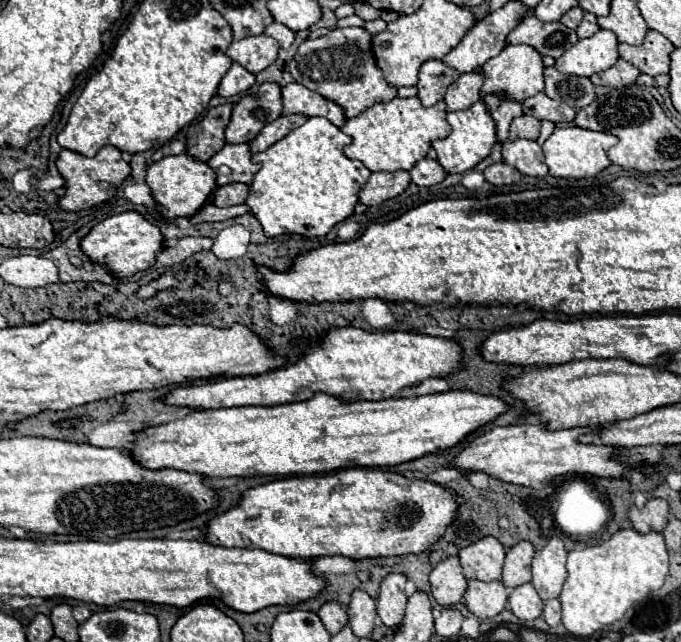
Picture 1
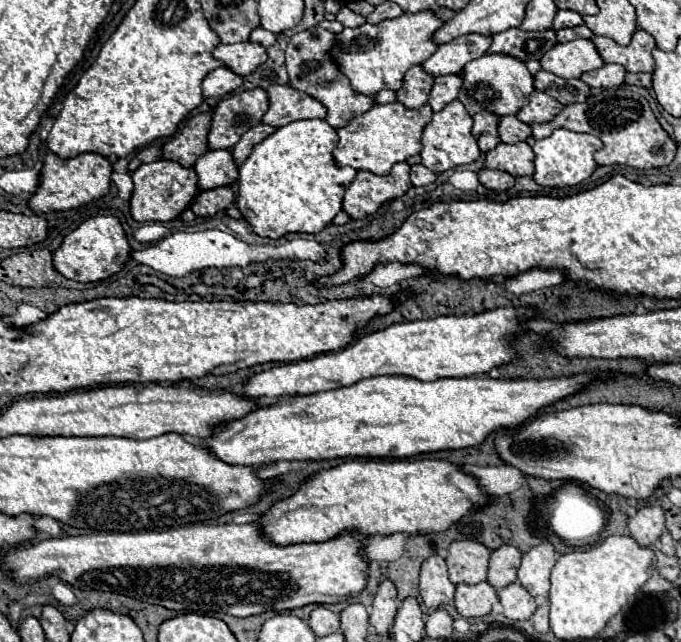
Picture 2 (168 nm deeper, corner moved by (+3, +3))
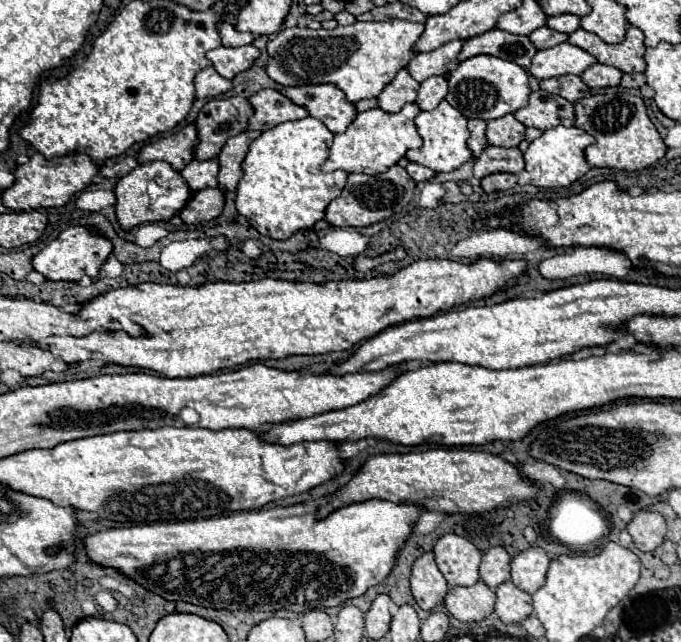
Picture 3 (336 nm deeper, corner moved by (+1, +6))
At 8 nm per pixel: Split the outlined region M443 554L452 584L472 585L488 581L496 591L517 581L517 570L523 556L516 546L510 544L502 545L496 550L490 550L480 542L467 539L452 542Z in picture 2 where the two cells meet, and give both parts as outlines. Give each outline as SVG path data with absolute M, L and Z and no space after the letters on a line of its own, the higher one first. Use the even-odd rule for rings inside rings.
M475 540L452 542L443 552L452 584L472 585L487 581L492 552L493 550Z
M510 544L493 550L490 555L487 581L496 591L517 581L517 570L522 556L520 550Z

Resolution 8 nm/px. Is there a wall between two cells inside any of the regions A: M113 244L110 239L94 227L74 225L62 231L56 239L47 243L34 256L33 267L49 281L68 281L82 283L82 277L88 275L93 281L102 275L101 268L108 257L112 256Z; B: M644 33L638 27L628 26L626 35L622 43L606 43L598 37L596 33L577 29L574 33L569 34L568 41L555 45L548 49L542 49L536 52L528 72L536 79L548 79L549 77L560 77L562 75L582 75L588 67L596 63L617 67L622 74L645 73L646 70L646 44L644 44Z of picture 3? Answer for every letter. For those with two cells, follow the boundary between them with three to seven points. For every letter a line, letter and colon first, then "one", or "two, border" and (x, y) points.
A: one
B: two, border (568, 41), (589, 52), (597, 62)

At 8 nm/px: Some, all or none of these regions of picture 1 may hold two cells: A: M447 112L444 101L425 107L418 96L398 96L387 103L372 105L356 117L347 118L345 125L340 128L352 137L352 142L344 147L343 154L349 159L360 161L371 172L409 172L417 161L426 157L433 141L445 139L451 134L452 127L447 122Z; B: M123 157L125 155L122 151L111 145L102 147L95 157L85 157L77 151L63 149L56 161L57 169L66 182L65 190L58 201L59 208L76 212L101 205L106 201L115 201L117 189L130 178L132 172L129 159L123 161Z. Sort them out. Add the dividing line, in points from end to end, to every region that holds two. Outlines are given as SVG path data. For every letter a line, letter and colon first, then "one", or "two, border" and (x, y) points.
A: one
B: one

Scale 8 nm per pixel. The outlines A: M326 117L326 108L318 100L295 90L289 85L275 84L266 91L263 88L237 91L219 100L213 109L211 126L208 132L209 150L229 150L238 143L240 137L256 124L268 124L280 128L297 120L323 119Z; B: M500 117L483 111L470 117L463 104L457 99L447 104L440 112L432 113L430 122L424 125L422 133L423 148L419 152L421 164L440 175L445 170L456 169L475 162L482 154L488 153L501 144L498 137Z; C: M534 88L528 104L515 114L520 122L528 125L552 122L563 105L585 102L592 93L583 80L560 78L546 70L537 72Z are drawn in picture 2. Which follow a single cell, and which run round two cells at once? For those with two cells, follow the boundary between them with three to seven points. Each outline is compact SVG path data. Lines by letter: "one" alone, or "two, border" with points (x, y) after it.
A: two, border (266, 91), (268, 106), (261, 118), (262, 122)
B: two, border (472, 117), (471, 134), (482, 153)
C: two, border (535, 89), (545, 91), (562, 105)

